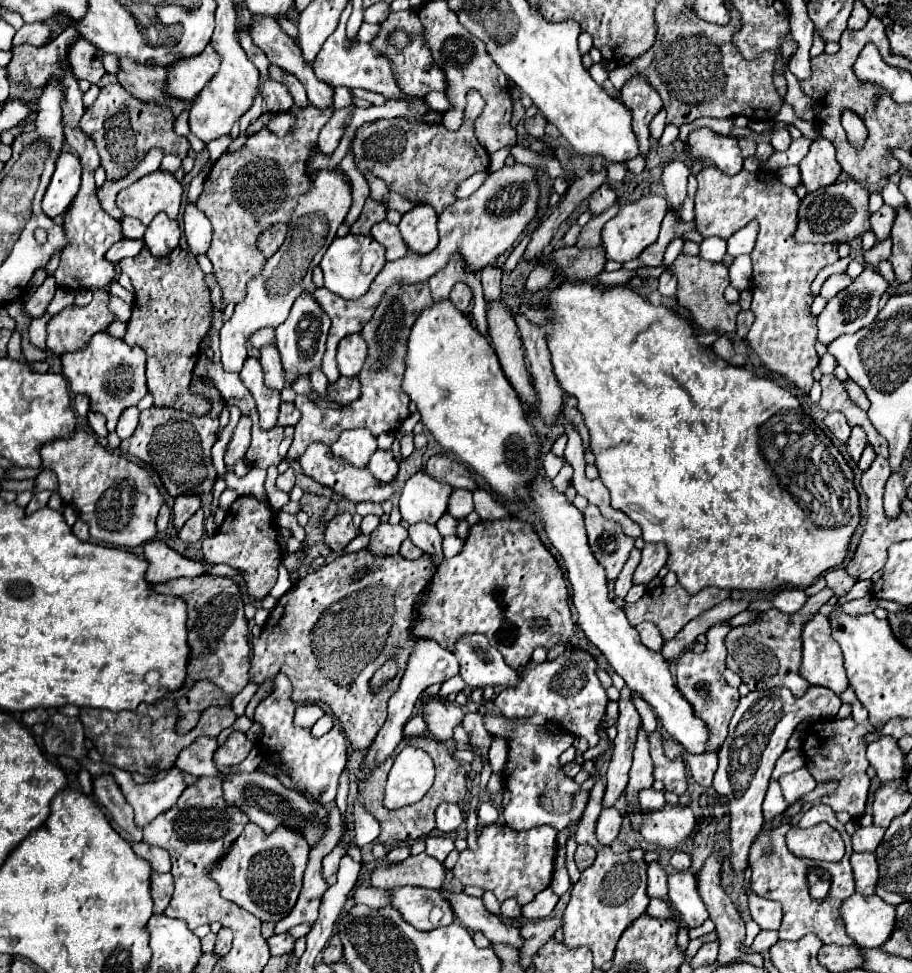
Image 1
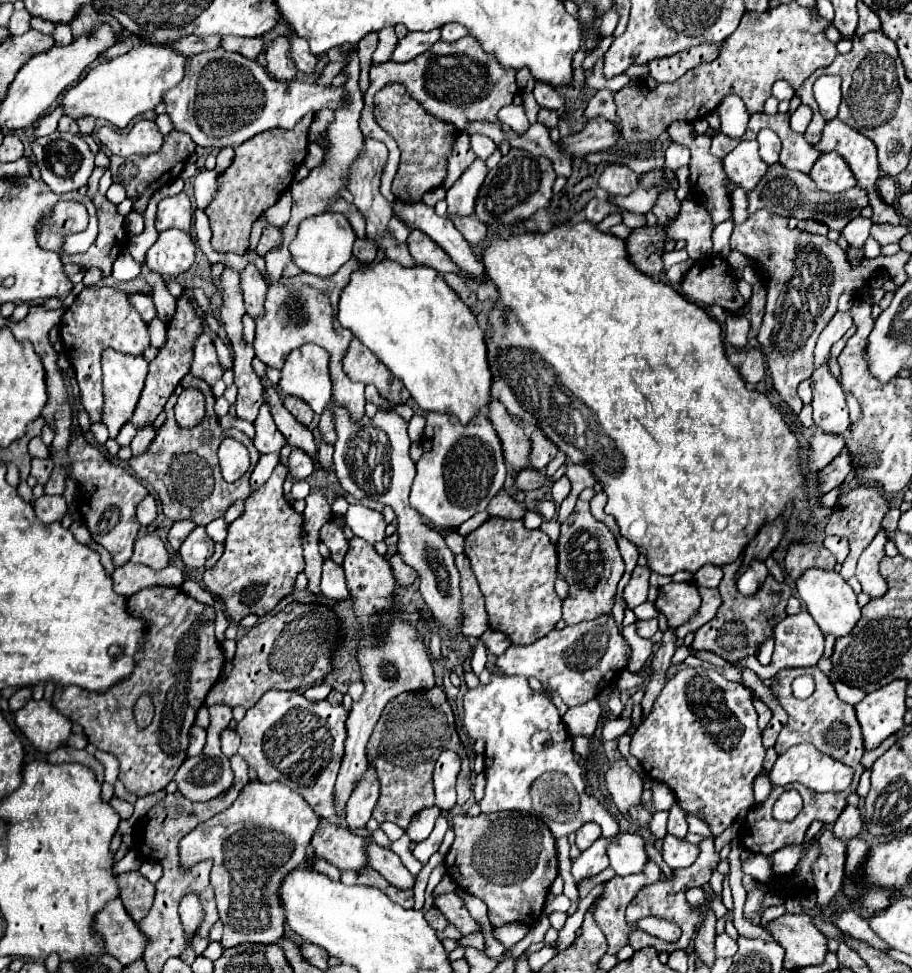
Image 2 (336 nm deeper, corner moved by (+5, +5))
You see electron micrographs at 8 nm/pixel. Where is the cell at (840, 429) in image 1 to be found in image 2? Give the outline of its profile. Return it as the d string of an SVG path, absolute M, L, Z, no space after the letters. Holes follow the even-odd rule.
M817 434L811 442L811 458L809 458L809 468L811 470L821 470L825 468L845 446L845 438L839 434Z

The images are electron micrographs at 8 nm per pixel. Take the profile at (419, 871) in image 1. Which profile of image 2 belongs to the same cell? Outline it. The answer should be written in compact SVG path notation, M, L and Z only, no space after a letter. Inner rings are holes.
M321 818L321 824L311 840L311 846L319 858L331 862L341 872L345 872L369 868L367 842L369 842L367 836L353 834L343 826L329 824L327 820Z

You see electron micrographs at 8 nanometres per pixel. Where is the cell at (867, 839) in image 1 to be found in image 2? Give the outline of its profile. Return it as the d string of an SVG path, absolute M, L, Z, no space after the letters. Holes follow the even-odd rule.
M847 806L839 820L833 824L833 832L839 840L849 842L851 838L857 838L863 830L863 818L861 818L861 810L855 806Z

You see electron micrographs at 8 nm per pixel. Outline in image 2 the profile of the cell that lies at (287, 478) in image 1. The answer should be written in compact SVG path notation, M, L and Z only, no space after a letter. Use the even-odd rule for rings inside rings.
M293 448L287 460L287 468L295 480L305 480L313 472L313 460L299 448Z

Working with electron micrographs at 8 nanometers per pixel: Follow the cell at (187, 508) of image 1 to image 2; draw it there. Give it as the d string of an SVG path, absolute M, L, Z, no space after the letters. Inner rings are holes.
M179 520L179 522L175 522L175 524L171 526L167 540L169 540L169 544L173 546L173 550L179 550L179 546L183 544L183 540L187 538L187 534L189 534L193 528L195 528L195 522L189 522L189 520Z

